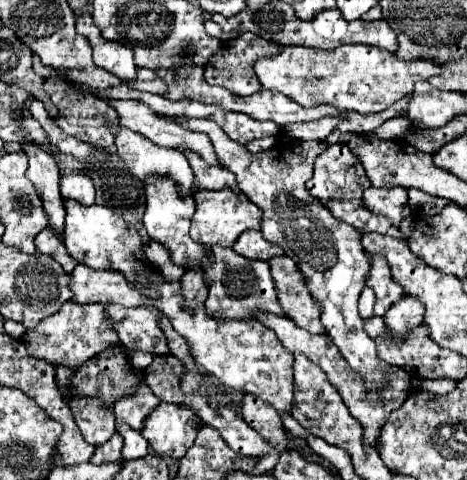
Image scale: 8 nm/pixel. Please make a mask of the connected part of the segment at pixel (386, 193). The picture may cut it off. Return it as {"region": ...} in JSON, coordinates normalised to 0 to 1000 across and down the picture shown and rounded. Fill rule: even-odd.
{"region":[[[786,392],[777,400],[777,425],[790,442],[833,454],[846,475],[880,450],[867,392]]]}

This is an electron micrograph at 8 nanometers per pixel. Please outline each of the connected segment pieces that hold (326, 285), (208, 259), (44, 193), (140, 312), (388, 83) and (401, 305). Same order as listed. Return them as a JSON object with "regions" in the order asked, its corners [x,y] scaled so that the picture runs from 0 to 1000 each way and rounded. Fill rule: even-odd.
{"regions":[[[[379,246],[379,254],[388,254],[392,263],[400,263],[405,271],[426,271],[439,275],[452,296],[456,308],[469,325],[469,338],[495,354],[507,371],[507,388],[516,392],[516,400],[555,429],[555,438],[563,442],[563,458],[559,458],[559,488],[563,496],[572,496],[572,504],[597,508],[606,513],[610,529],[640,554],[649,579],[653,579],[653,596],[657,604],[666,604],[666,617],[675,621],[675,629],[687,638],[687,675],[700,683],[700,696],[709,700],[713,717],[726,725],[730,742],[743,750],[743,758],[764,771],[782,796],[782,813],[786,817],[812,817],[820,808],[833,804],[833,779],[846,763],[833,763],[829,754],[812,750],[807,742],[807,713],[777,688],[777,663],[769,658],[764,646],[764,629],[769,629],[769,613],[782,600],[782,583],[786,571],[794,563],[794,538],[790,529],[777,521],[773,513],[773,488],[760,483],[756,471],[726,463],[709,450],[709,442],[683,421],[675,417],[657,392],[653,379],[670,367],[670,338],[679,329],[683,317],[696,313],[696,296],[597,296],[593,304],[615,304],[615,308],[580,308],[572,317],[555,317],[555,321],[537,321],[525,304],[499,296],[469,263],[460,263],[460,254],[452,250],[396,250],[396,246]]],[[[323,371],[310,383],[310,408],[315,408],[315,438],[306,450],[306,467],[319,496],[349,508],[362,521],[370,550],[383,550],[392,558],[426,554],[435,563],[448,604],[448,617],[439,625],[439,646],[448,658],[456,658],[460,667],[512,667],[512,671],[537,671],[546,650],[580,650],[610,658],[589,617],[589,596],[572,546],[520,538],[499,517],[473,517],[473,513],[443,517],[435,508],[418,508],[405,496],[405,471],[418,442],[413,408],[388,408],[375,392],[375,379],[366,379],[362,371]]],[[[49,296],[45,304],[62,325],[58,371],[71,379],[92,421],[92,433],[105,450],[105,475],[131,488],[139,467],[139,425],[135,425],[135,408],[126,404],[126,350],[113,325],[92,317],[71,296]]],[[[255,633],[229,638],[238,683],[255,696],[259,717],[276,729],[306,729],[319,738],[362,738],[358,708],[345,679],[336,675],[340,646],[328,638],[268,642]]],[[[739,92],[717,104],[675,104],[675,100],[649,100],[649,96],[610,96],[610,104],[589,121],[559,121],[546,129],[546,154],[563,183],[593,188],[623,208],[632,208],[645,221],[679,221],[679,217],[713,217],[734,229],[760,229],[773,238],[790,233],[816,233],[842,221],[850,208],[876,200],[884,192],[884,175],[901,163],[923,163],[944,150],[944,138],[923,125],[859,125],[842,108],[786,96],[786,92]]],[[[867,617],[850,633],[842,633],[820,658],[837,708],[859,713],[869,696],[906,671],[908,648],[908,633],[880,617]]]]}

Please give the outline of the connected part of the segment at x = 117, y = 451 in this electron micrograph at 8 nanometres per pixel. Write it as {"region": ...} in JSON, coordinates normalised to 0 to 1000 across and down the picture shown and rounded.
{"region":[[[242,904],[238,917],[229,917],[221,929],[203,933],[203,946],[195,954],[199,967],[225,967],[225,963],[263,963],[259,954],[263,913],[255,904]]]}

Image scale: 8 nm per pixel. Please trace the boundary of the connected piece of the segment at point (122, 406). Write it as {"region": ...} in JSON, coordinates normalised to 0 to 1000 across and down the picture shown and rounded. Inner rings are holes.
{"region":[[[302,796],[298,817],[281,821],[281,829],[263,829],[246,842],[242,858],[246,858],[246,888],[255,892],[259,883],[272,883],[281,892],[293,892],[298,900],[310,888],[315,867],[340,846],[340,829],[323,817],[319,804],[310,804],[310,796]]]}

